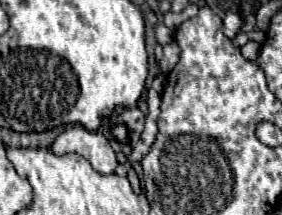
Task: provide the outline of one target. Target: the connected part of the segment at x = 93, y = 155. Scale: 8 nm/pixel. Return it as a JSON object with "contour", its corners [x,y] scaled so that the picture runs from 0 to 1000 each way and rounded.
{"contour":[[[248,586],[234,595],[177,679],[177,698],[206,726],[262,707],[298,726],[333,791],[355,809],[397,809],[404,781],[418,772],[411,716],[390,688],[390,660],[376,651],[369,623],[355,614],[319,614],[298,586]]]}

